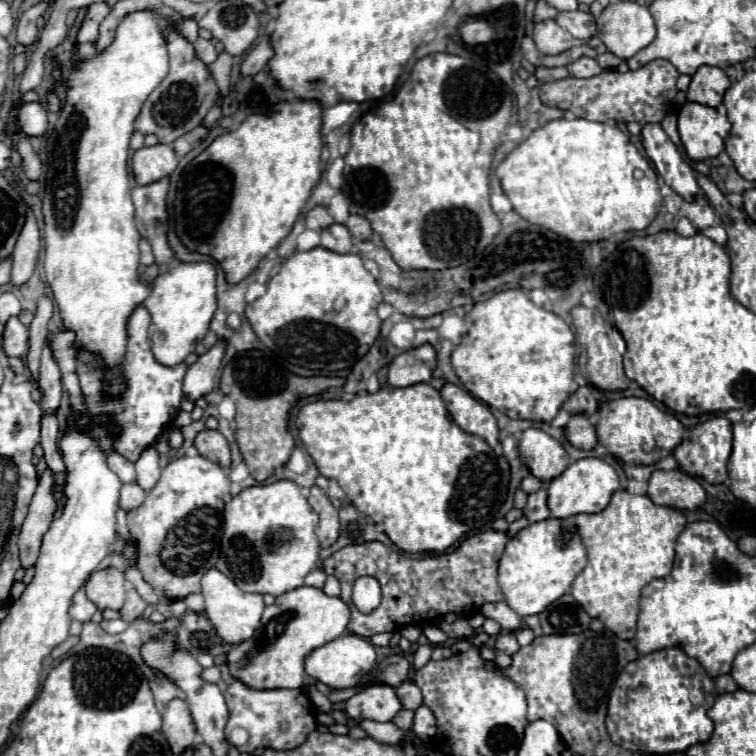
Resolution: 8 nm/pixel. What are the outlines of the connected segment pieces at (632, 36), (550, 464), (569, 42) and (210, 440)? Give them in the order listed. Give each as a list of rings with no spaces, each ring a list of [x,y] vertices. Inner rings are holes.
[[[632,1],[610,3],[598,17],[598,37],[610,53],[620,59],[634,57],[656,37],[656,25],[650,11]]]
[[[526,429],[520,437],[518,449],[530,473],[544,483],[558,477],[570,465],[570,457],[564,447],[542,429]]]
[[[540,21],[532,31],[532,39],[540,53],[544,55],[558,55],[568,51],[574,45],[572,35],[564,31],[556,21]]]
[[[210,429],[200,431],[196,435],[194,447],[198,449],[198,453],[202,457],[218,463],[220,467],[224,467],[224,469],[230,467],[230,447],[220,431],[210,431]]]

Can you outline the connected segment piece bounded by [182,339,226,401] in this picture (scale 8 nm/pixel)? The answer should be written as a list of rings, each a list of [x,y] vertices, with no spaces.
[[[220,339],[210,351],[200,355],[198,361],[188,367],[188,373],[184,377],[184,387],[182,387],[186,399],[196,401],[198,397],[204,397],[206,393],[212,391],[224,351],[226,351],[226,341]]]

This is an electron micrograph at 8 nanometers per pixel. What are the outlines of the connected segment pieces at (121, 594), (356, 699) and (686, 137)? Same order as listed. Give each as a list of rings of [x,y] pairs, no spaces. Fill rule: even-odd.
[[[102,569],[96,571],[84,585],[86,597],[100,609],[122,609],[126,599],[126,579],[118,569]]]
[[[384,683],[368,685],[346,701],[346,715],[354,721],[374,719],[374,721],[392,721],[394,715],[402,709],[402,703],[394,687]]]
[[[690,101],[684,103],[678,113],[678,131],[690,159],[704,161],[718,157],[730,131],[725,106],[712,108]]]

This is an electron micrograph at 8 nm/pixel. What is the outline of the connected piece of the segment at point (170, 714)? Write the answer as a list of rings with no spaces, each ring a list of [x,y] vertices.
[[[172,699],[164,711],[162,733],[166,735],[170,749],[174,755],[184,753],[196,741],[196,727],[192,723],[192,715],[188,703],[182,699]]]

